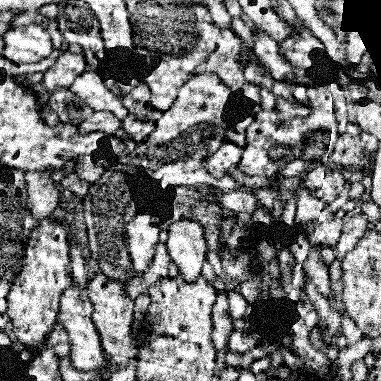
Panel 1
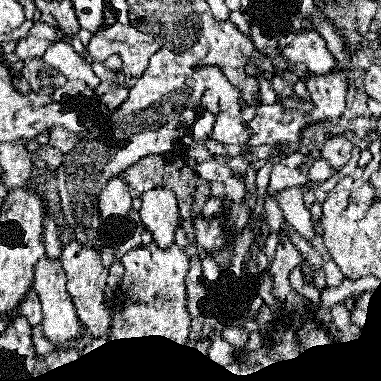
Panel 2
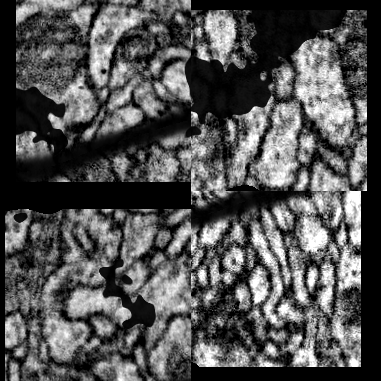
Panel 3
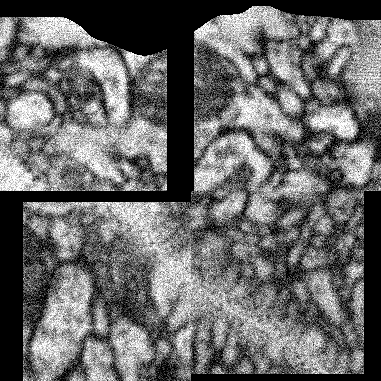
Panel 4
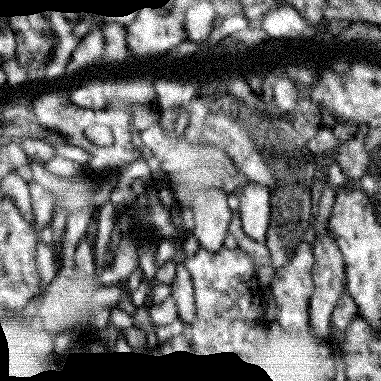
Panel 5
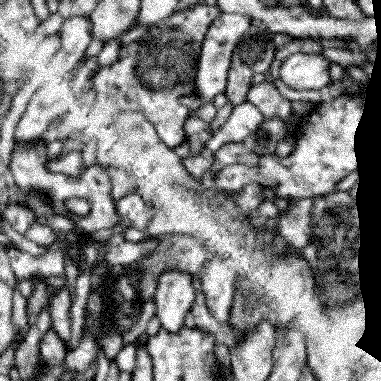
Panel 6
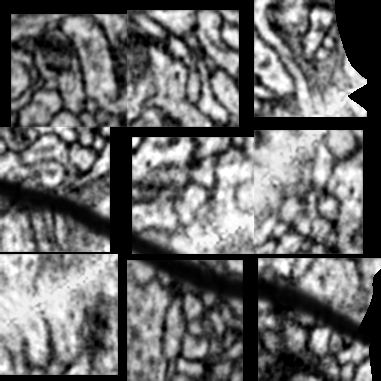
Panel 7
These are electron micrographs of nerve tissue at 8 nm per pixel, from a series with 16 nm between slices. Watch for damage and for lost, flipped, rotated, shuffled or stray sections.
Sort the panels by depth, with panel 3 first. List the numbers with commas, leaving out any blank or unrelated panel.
3, 4, 2, 1, 6, 7, 5

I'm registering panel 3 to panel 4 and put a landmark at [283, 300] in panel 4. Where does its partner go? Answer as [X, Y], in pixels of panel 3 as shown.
[265, 219]

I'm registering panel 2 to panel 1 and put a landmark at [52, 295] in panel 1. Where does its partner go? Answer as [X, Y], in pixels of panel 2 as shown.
[25, 265]

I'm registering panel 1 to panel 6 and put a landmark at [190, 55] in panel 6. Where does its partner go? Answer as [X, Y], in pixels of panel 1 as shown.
[141, 22]

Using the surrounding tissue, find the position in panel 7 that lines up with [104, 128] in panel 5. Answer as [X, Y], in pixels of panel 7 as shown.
[243, 184]

